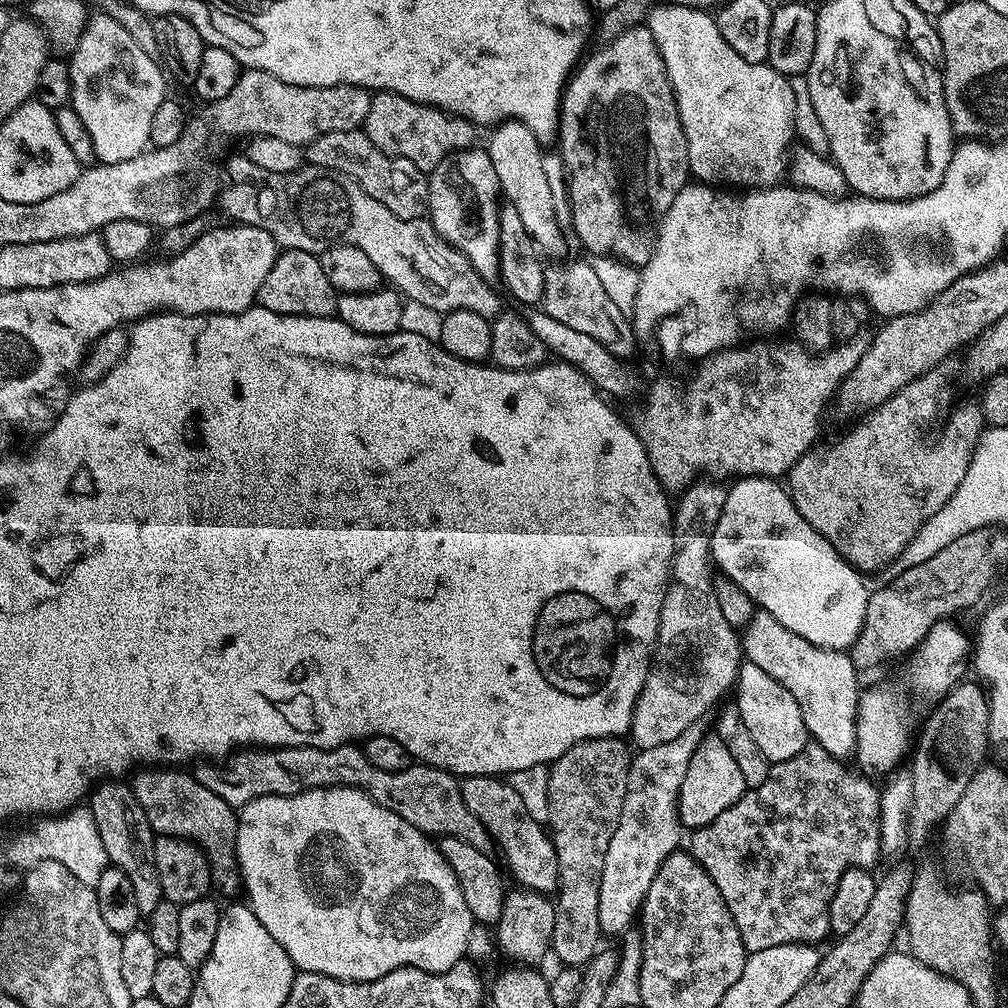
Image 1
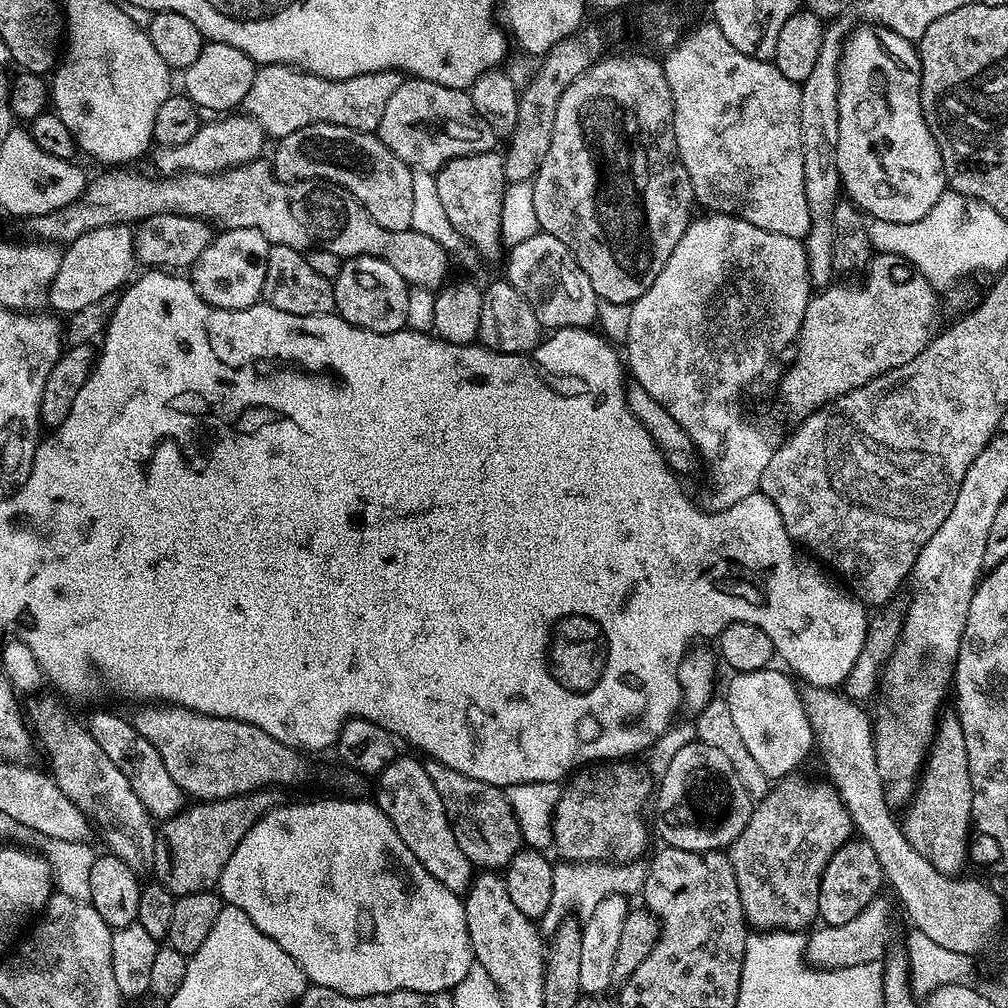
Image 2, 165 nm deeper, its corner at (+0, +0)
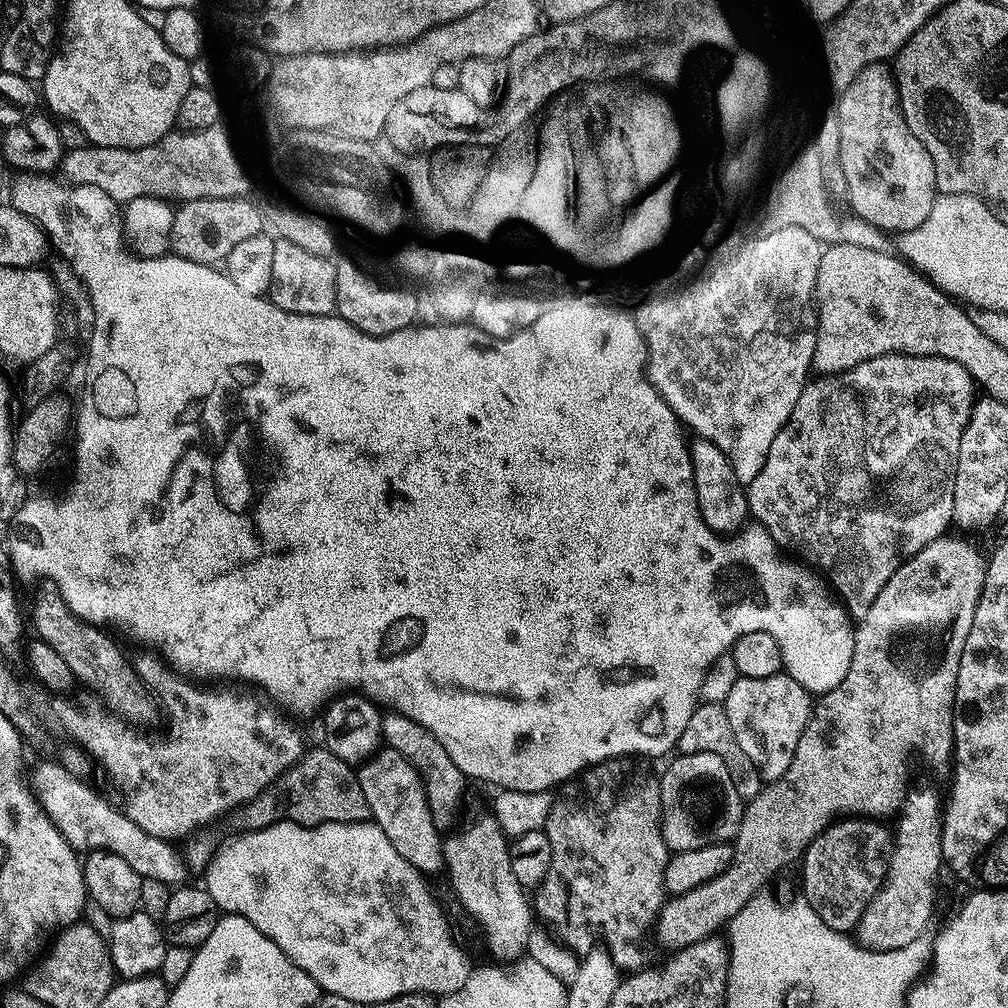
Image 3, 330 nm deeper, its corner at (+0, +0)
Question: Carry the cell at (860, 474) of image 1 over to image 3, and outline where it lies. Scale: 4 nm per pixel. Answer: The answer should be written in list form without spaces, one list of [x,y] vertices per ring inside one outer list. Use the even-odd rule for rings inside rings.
[[[879,356],[854,366],[848,372],[818,379],[822,380],[813,379],[804,389],[798,406],[794,406],[792,416],[784,423],[784,429],[778,434],[778,438],[774,438],[774,442],[770,442],[770,454],[766,454],[764,469],[760,471],[758,478],[746,485],[748,510],[751,519],[759,527],[765,528],[770,538],[774,538],[777,548],[785,553],[793,552],[788,554],[819,570],[845,609],[853,617],[859,618],[868,613],[870,606],[874,606],[874,600],[878,598],[878,594],[882,594],[882,588],[886,586],[886,582],[890,582],[893,574],[911,556],[918,554],[918,550],[945,535],[949,531],[948,524],[953,523],[958,450],[962,446],[962,434],[972,417],[974,381],[963,366],[940,356]]]

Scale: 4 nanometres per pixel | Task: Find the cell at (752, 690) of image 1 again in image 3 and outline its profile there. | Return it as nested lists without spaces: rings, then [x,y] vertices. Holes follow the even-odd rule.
[[[787,674],[766,678],[741,676],[722,703],[726,718],[730,718],[730,730],[734,730],[738,746],[746,750],[746,758],[760,771],[761,781],[780,780],[794,758],[794,750],[798,750],[802,730],[806,730],[812,717],[814,700],[810,693]]]

